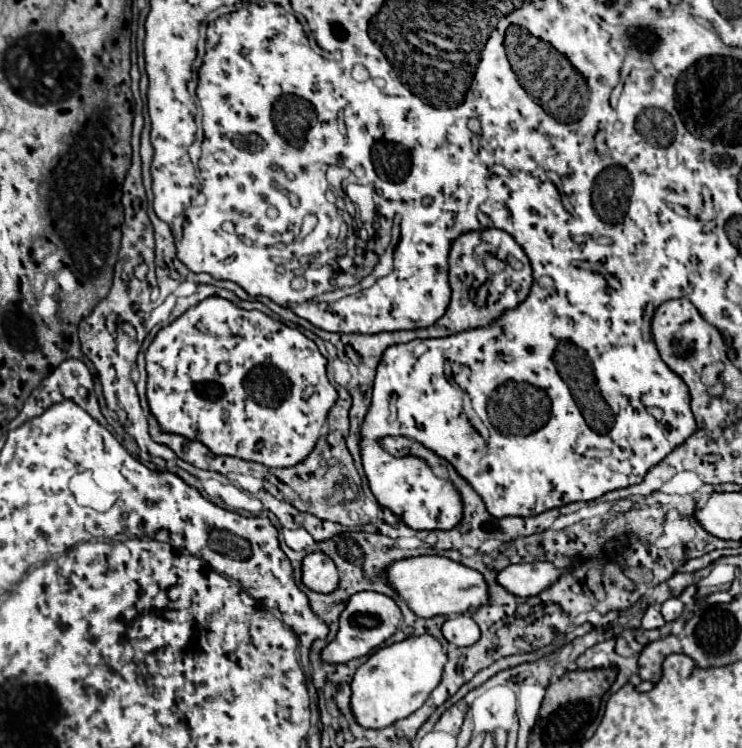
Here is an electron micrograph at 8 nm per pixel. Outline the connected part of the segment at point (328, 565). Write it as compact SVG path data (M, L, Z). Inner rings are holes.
M311 553L303 559L303 583L317 593L333 593L339 585L335 563L323 553Z

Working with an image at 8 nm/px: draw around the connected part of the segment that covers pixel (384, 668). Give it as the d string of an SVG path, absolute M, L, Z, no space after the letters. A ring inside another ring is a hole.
M431 635L407 637L401 643L379 649L357 669L351 683L351 709L359 725L365 729L383 729L415 713L427 701L431 691L441 683L445 663L447 655L441 643Z

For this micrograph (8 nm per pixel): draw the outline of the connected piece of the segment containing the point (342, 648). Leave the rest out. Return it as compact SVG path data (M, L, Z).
M361 591L355 593L343 613L339 615L339 633L337 637L323 649L323 661L327 663L347 663L357 657L365 657L369 651L377 649L381 643L385 643L399 627L401 611L397 603L381 593L375 591Z

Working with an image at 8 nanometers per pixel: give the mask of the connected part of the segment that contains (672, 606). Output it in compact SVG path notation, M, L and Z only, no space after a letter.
M667 599L663 605L661 605L661 615L665 621L675 621L683 611L683 603L679 599Z

